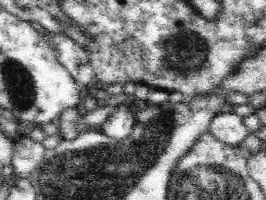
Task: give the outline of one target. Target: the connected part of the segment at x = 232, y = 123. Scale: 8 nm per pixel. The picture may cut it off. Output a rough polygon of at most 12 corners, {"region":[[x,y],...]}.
{"region":[[216,115],[207,126],[216,140],[236,146],[249,135],[243,116]]}

